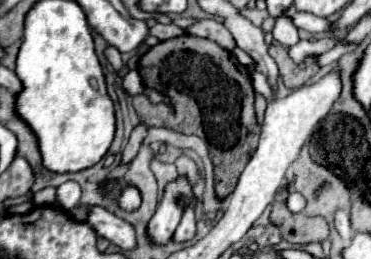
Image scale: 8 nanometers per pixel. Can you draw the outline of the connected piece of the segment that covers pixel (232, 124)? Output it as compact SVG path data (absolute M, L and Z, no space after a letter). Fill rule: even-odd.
M181 35L151 47L139 59L139 75L145 87L157 89L171 99L177 119L175 129L179 133L201 133L203 115L203 131L215 167L215 195L217 199L225 199L233 191L259 141L253 107L255 91L247 67L239 63L237 69L237 57L209 39Z

